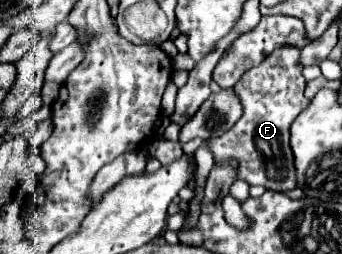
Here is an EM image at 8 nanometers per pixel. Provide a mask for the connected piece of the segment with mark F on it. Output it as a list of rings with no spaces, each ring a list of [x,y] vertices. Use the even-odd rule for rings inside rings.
[[[280,47],[258,67],[248,69],[236,83],[234,93],[244,107],[244,115],[236,125],[218,139],[212,139],[216,161],[236,157],[240,161],[238,179],[250,185],[262,185],[272,191],[290,191],[296,187],[296,167],[290,149],[290,125],[308,107],[304,97],[306,81],[302,77],[300,51],[296,47]]]

